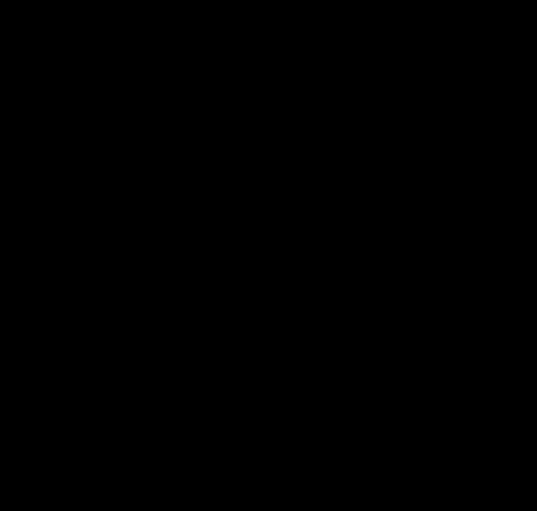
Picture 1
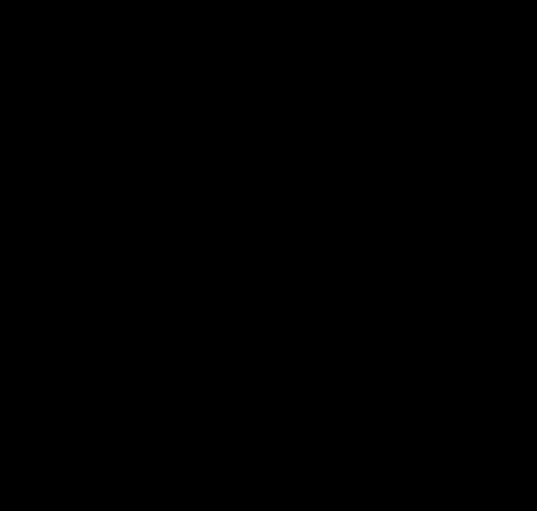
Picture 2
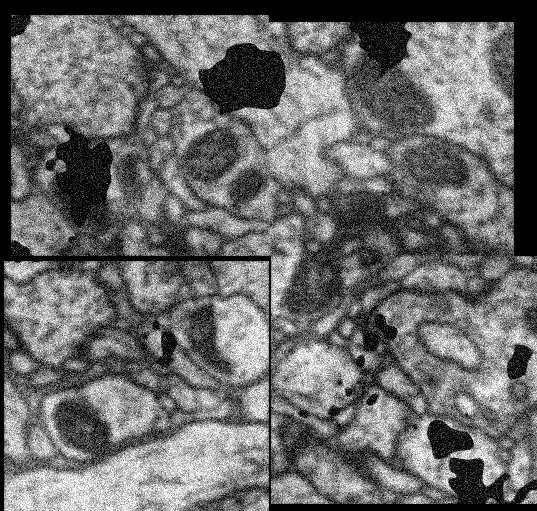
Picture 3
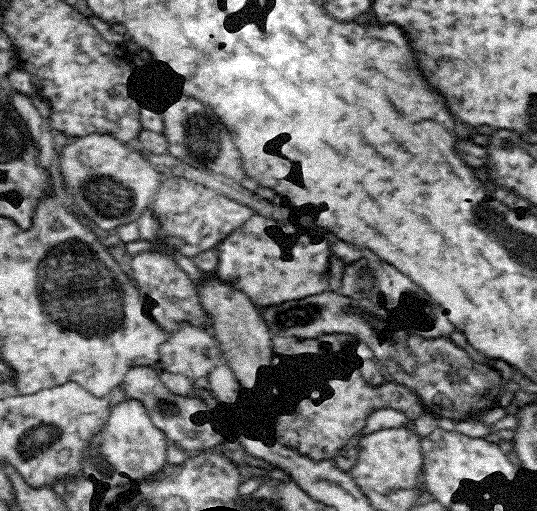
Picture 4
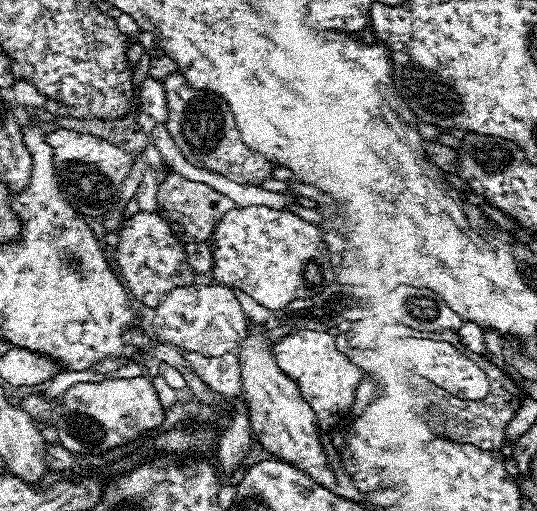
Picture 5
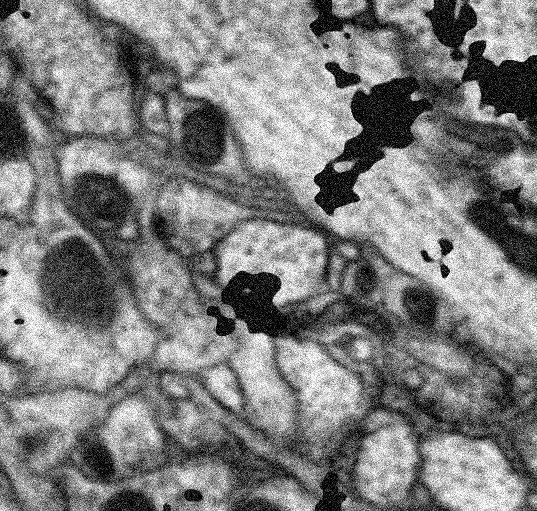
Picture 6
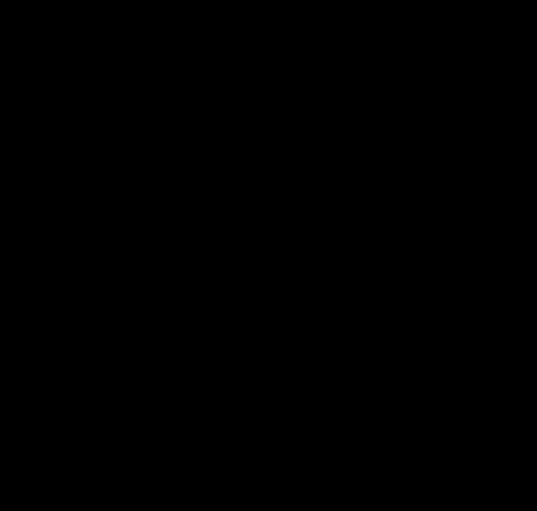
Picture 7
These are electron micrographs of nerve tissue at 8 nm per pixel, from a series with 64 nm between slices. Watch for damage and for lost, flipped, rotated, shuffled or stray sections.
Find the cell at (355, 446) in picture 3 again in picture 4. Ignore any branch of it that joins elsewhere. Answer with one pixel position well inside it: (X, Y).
(389, 460)

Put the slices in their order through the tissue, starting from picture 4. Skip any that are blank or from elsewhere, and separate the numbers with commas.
4, 6, 5, 3

